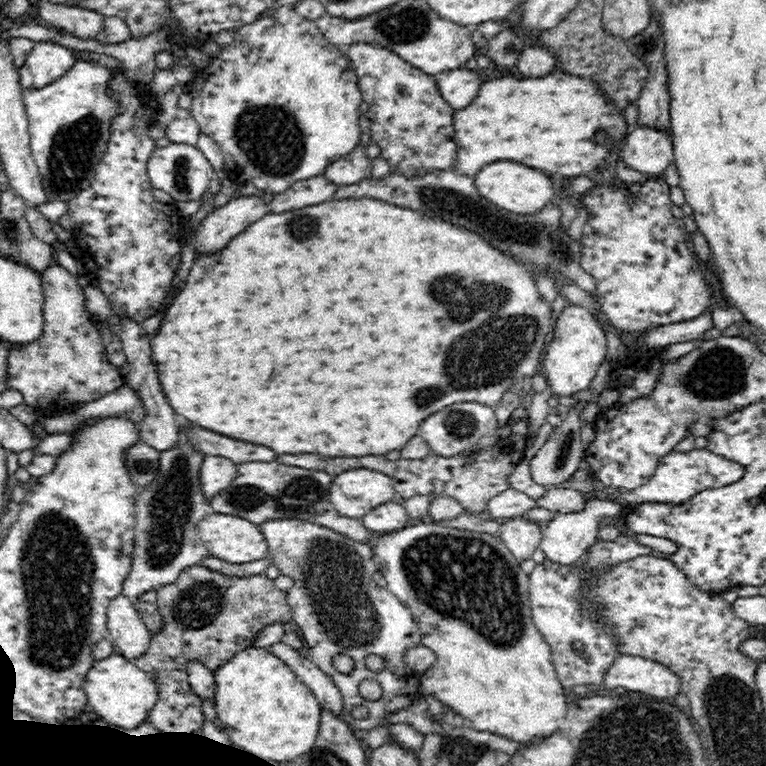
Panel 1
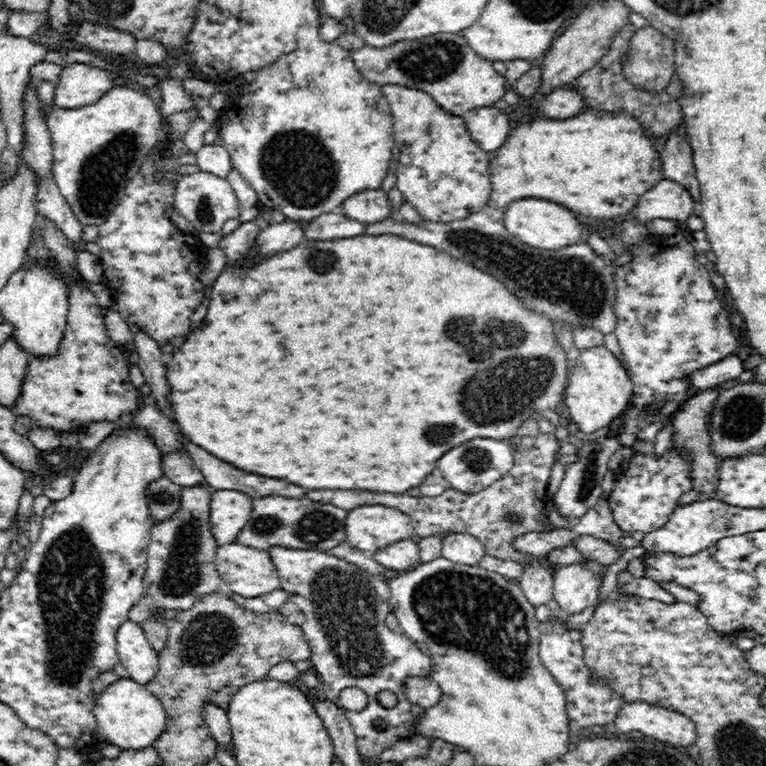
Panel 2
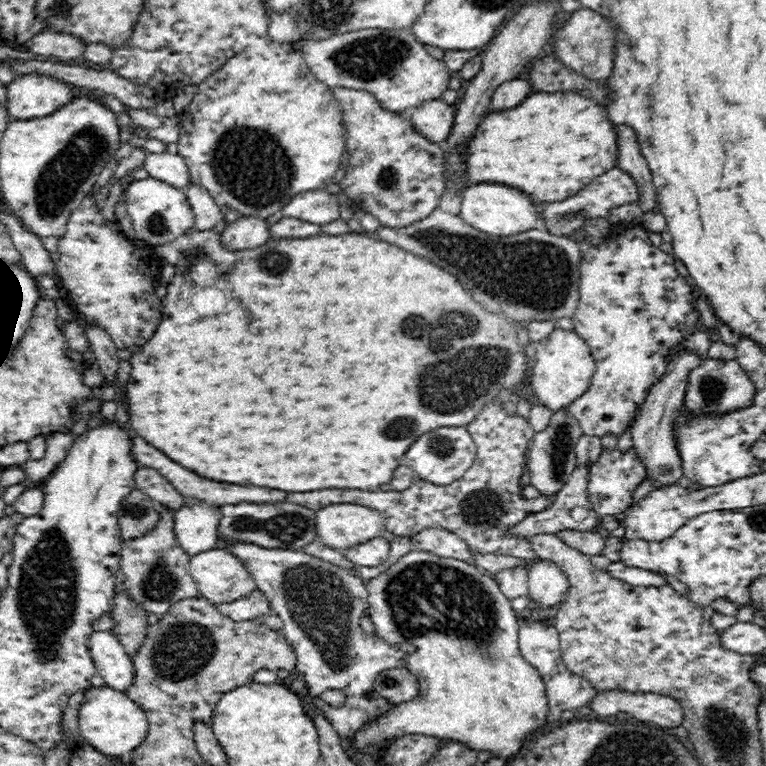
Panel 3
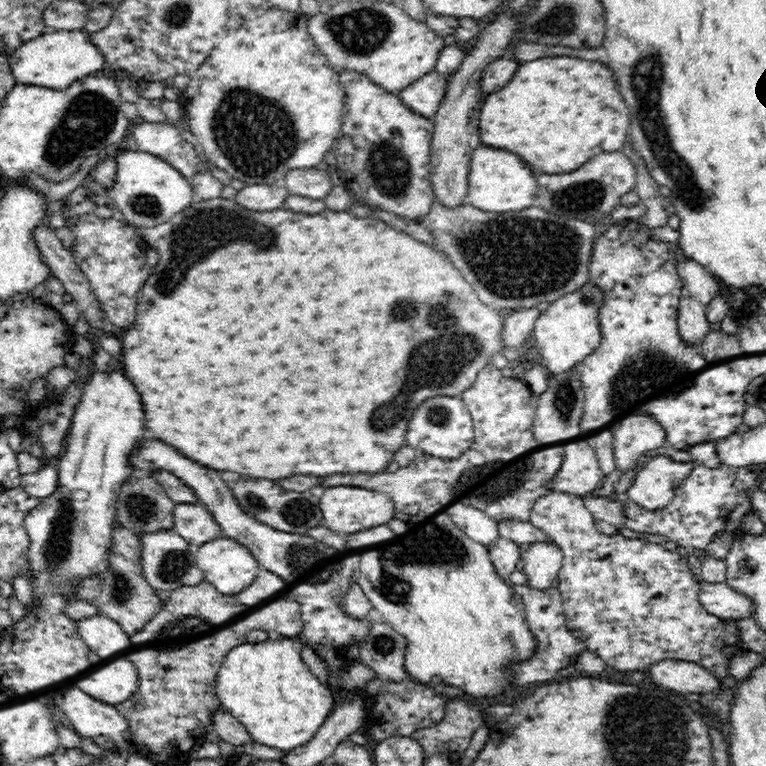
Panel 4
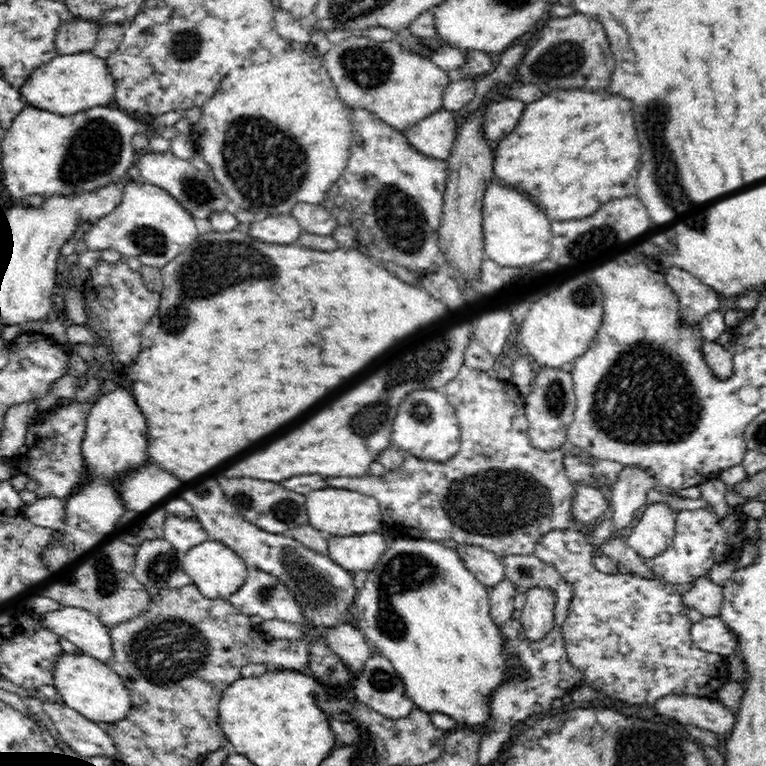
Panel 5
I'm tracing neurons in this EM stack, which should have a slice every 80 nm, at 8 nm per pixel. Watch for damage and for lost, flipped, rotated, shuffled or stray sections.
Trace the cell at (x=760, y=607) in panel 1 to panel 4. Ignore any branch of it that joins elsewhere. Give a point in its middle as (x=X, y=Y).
(x=719, y=599)

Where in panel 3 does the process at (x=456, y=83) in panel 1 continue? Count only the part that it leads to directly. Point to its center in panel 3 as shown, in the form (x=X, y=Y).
(x=434, y=119)

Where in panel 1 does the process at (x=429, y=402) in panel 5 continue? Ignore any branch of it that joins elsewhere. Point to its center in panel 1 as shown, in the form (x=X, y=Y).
(x=457, y=428)

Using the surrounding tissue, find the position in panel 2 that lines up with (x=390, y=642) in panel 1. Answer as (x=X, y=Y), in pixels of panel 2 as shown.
(x=401, y=678)

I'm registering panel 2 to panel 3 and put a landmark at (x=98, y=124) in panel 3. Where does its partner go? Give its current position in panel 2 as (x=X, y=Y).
(x=149, y=113)

